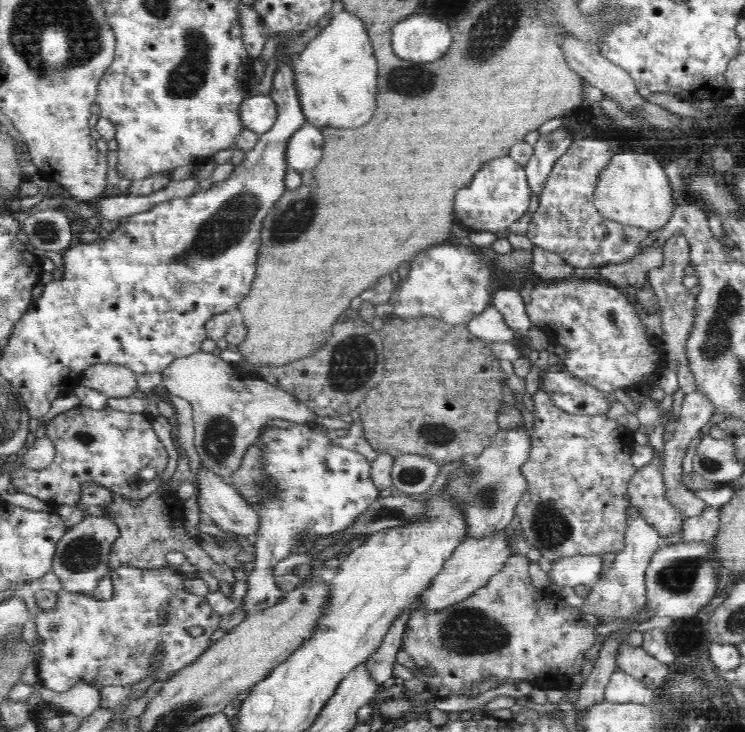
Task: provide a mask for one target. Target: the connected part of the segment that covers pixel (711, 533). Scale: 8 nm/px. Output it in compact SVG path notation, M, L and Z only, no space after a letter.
M706 507L702 514L683 520L681 541L711 543L714 536L718 534L718 528L720 528L720 508Z

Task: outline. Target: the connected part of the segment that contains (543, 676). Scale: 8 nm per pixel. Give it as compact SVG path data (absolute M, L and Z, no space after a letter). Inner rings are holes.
M512 555L485 586L476 590L464 602L452 604L444 610L425 610L419 606L407 622L402 651L412 656L414 663L422 668L432 668L434 675L421 674L423 682L436 699L450 695L473 697L484 694L489 689L498 688L510 682L510 678L525 679L537 688L569 689L571 678L581 672L584 653L598 639L595 626L589 626L580 617L580 610L568 605L564 599L550 595L548 591L537 590L530 579L530 559L522 555ZM488 675L497 676L497 681L481 681Z

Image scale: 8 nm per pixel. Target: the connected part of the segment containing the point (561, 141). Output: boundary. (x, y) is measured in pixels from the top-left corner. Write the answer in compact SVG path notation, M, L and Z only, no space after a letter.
M560 128L552 134L540 135L534 144L533 155L525 166L527 183L534 196L540 196L556 160L567 151L574 139L574 134L570 134L570 130L566 128Z

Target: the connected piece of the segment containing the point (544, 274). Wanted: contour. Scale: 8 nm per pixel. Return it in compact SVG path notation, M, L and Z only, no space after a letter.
M536 244L532 245L532 251L532 270L538 281L557 282L573 276L574 267L564 262L560 255L544 250Z

